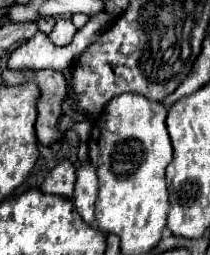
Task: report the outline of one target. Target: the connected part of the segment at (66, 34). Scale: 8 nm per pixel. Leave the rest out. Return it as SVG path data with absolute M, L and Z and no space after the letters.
M58 17L54 29L52 29L52 33L50 33L48 37L52 39L54 45L58 45L58 47L66 47L66 45L72 43L72 37L74 37L74 35L72 35L72 29L74 29L74 35L76 35L78 29L72 25L72 21L70 21L68 17Z

